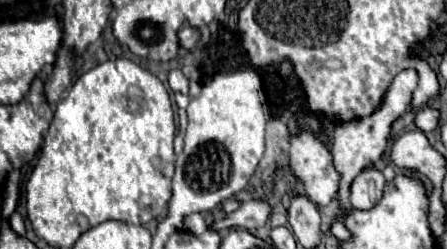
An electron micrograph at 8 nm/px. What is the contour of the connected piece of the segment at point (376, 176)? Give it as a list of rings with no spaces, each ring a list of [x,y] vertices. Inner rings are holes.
[[[365,169],[351,185],[351,205],[361,211],[373,209],[383,195],[385,179],[375,169]]]

